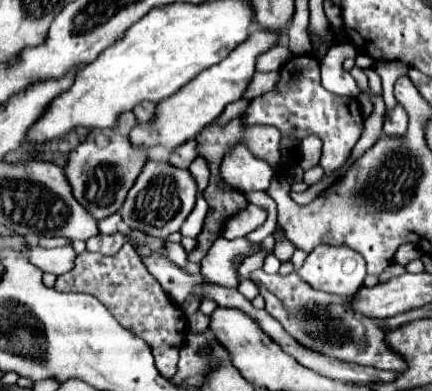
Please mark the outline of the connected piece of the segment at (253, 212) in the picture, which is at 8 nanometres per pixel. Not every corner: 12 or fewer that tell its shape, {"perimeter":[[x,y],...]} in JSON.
{"perimeter":[[259,205],[231,215],[221,229],[223,239],[245,237],[267,219]]}

